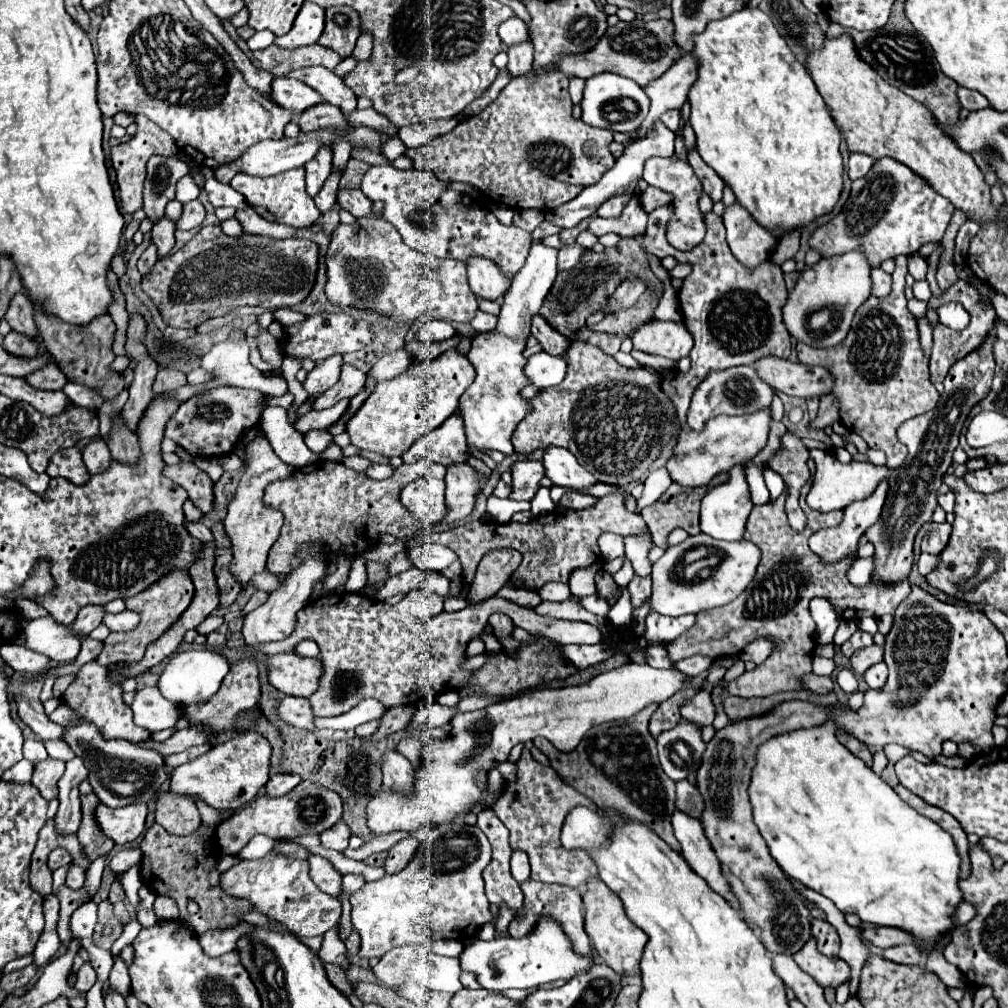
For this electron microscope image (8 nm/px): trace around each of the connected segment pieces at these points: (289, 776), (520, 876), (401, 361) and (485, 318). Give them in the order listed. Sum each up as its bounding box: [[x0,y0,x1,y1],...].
[[265,773,301,797],[511,851,530,884],[367,349,411,383],[471,311,497,333]]

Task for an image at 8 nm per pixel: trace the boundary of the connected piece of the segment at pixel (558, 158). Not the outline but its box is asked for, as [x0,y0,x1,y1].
[405,73,615,209]

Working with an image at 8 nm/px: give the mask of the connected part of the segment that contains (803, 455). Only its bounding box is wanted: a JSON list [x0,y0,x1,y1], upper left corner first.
[769,433,809,483]

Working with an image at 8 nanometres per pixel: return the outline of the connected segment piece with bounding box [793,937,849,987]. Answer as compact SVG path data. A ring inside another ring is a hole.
M811 937L803 945L803 949L797 955L793 955L793 959L821 987L827 987L827 985L837 987L837 985L841 985L843 981L849 979L849 965L845 965L845 961L841 961L837 957L821 955L819 949L817 949L815 937Z

